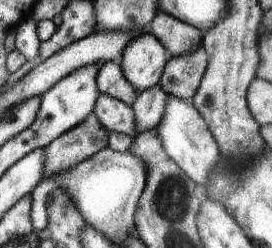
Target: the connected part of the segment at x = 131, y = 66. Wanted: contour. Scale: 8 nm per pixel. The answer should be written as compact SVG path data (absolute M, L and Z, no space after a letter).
M146 29L139 32L127 44L127 48L123 48L122 57L123 74L127 82L140 93L160 82L164 66L172 58L172 54Z

